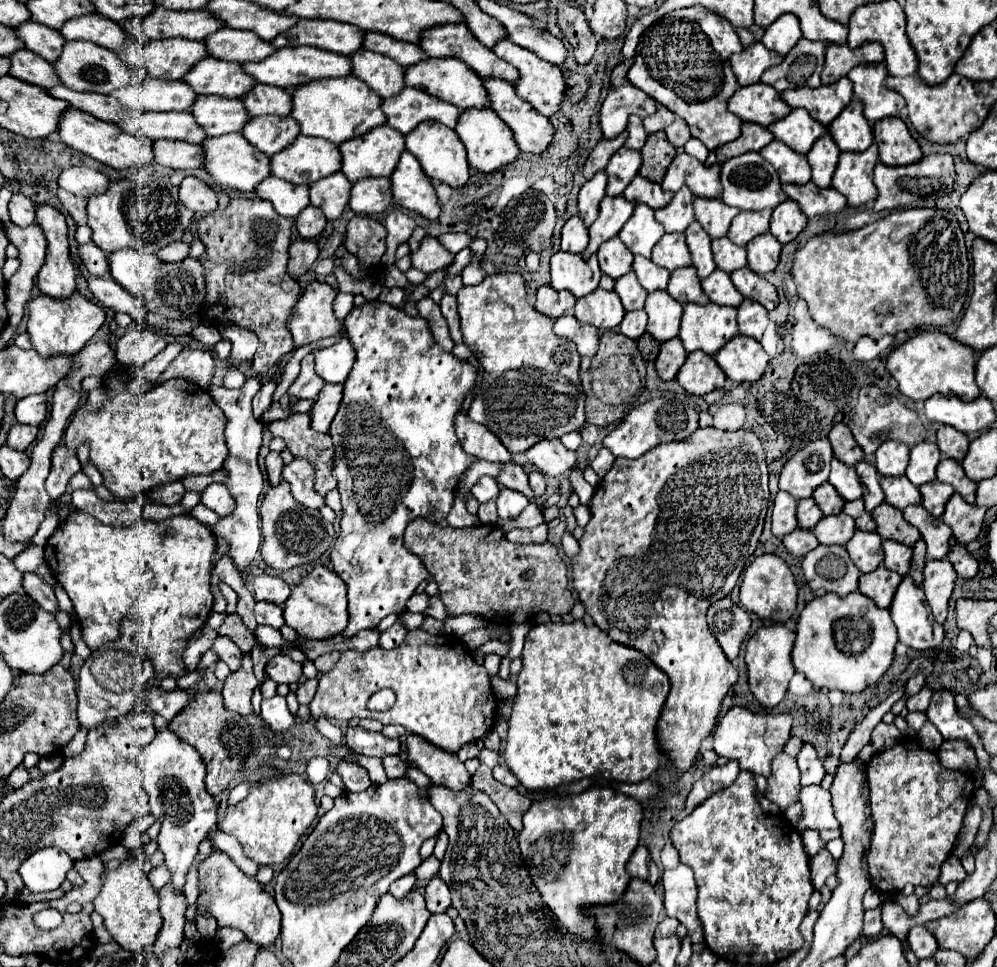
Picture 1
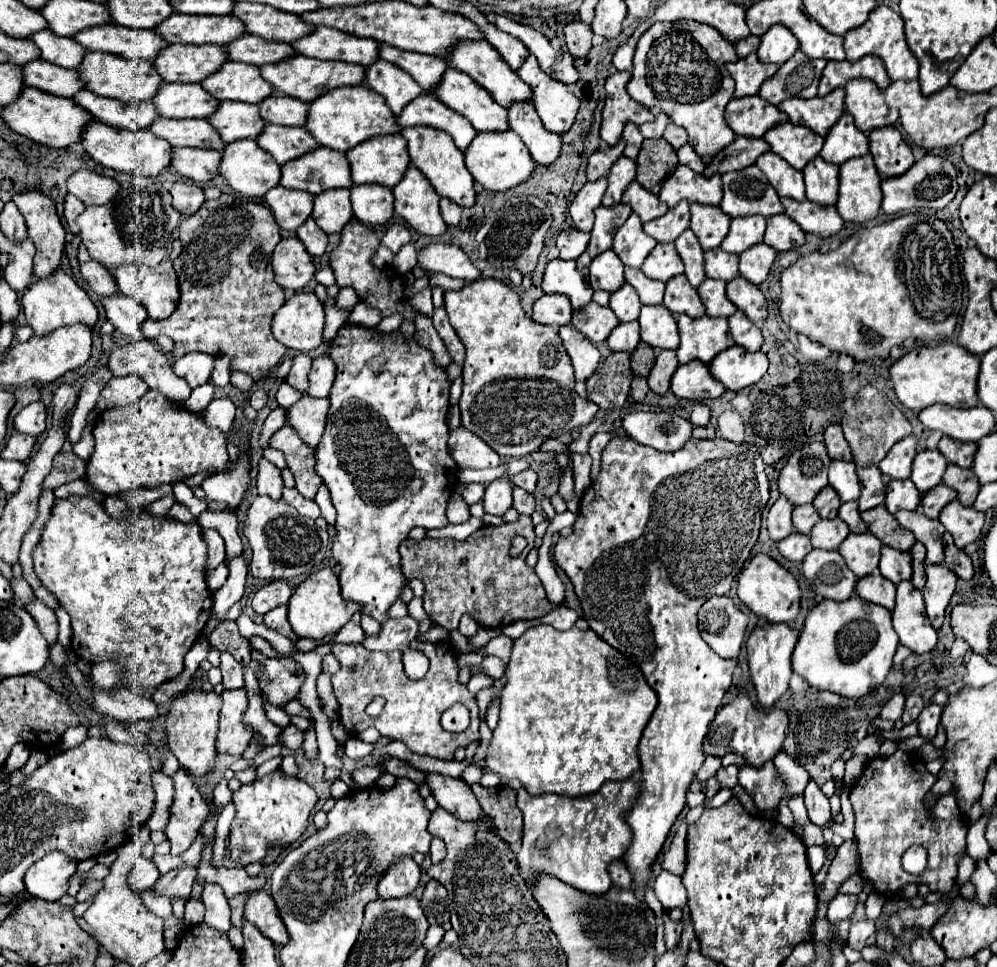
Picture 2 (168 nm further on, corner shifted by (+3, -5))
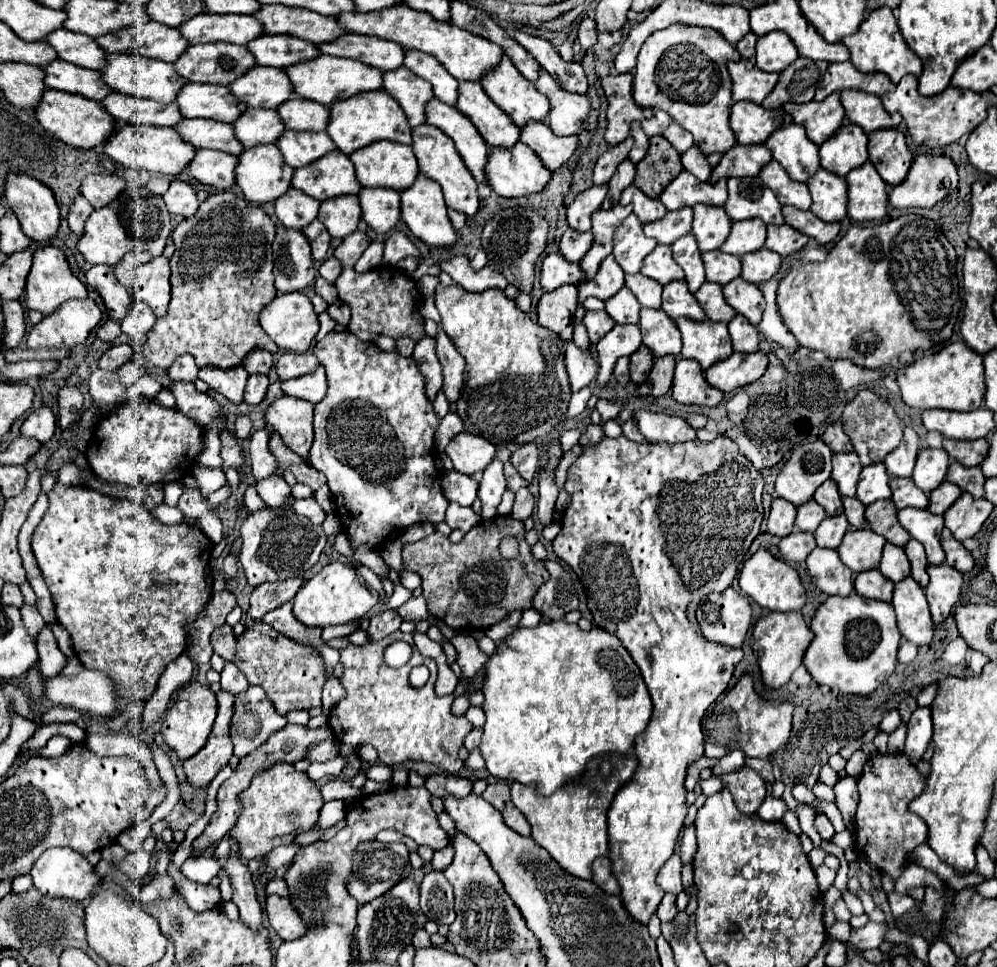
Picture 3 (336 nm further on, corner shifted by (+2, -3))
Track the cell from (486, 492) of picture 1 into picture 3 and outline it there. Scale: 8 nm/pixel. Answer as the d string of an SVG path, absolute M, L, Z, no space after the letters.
M458 471L446 473L440 479L440 485L442 485L442 493L446 495L446 499L454 501L462 507L470 507L476 499L476 493L478 493L478 483L472 477L462 475Z

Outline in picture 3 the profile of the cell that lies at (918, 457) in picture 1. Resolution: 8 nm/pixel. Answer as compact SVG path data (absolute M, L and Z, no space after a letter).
M922 449L918 453L912 479L926 495L930 495L930 491L934 491L944 481L948 465L950 457L944 449Z

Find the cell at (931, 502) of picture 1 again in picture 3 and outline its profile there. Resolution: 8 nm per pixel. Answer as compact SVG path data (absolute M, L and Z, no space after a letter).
M944 481L940 487L936 487L932 493L930 493L930 505L928 505L928 511L936 513L936 515L944 515L946 509L962 495L962 489L954 483L948 483Z

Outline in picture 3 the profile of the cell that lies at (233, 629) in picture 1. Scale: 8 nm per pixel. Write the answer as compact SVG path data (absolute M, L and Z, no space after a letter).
M222 625L218 629L212 631L210 635L210 643L214 647L214 653L220 655L224 661L232 661L236 655L236 637L232 633L230 625Z

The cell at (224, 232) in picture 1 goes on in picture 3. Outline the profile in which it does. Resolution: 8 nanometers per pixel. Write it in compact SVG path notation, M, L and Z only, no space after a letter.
M214 193L204 203L194 217L184 219L172 231L172 239L176 251L170 259L172 267L172 299L168 313L156 321L152 327L146 343L144 343L144 357L160 369L172 365L172 361L184 353L194 355L198 367L218 367L230 369L242 363L248 351L260 347L270 353L276 353L276 343L264 333L258 323L258 315L276 297L274 275L272 275L272 241L274 241L274 223L272 219L254 205L248 205L242 197L234 193Z

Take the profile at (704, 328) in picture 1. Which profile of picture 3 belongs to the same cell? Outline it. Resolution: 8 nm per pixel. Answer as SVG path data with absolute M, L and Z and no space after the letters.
M686 317L676 319L676 323L682 333L682 357L696 359L702 371L732 355L734 349L726 323L714 323L710 319L692 321Z

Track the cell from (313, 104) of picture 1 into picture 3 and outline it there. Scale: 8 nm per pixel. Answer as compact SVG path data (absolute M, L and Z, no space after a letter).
M368 91L362 95L354 95L346 101L338 101L330 109L330 113L332 117L326 133L332 137L336 147L346 155L382 139L412 145L412 127L408 125L408 119L398 101L386 95L386 91Z

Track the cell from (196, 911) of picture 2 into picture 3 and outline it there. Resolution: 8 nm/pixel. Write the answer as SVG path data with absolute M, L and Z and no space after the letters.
M173 853L170 854L170 860L168 864L168 873L174 877L176 881L176 889L184 895L186 903L190 909L194 911L206 911L206 909L212 909L216 905L222 903L220 899L220 889L216 887L210 887L210 885L200 885L200 883L194 883L194 881L188 881L182 871L176 868L173 864Z

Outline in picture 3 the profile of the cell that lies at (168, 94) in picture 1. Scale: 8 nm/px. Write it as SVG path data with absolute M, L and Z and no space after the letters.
M186 83L176 97L176 103L186 117L214 119L222 123L234 123L234 119L246 111L246 103L234 97L224 85Z

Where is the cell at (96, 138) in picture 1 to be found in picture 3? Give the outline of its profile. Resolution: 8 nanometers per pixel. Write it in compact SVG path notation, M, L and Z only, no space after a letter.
M122 125L104 145L104 153L114 159L116 163L122 163L126 167L144 169L150 173L164 173L164 175L178 175L184 167L190 165L190 159L194 159L194 149L188 143L182 141L178 131L154 127L154 125Z

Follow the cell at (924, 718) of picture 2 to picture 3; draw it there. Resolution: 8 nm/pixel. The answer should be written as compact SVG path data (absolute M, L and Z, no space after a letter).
M918 707L910 721L906 723L906 745L904 755L910 759L910 763L918 763L922 759L922 753L926 751L930 739L932 739L932 717L928 707Z

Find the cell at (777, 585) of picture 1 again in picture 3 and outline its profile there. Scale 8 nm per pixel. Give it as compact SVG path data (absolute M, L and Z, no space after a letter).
M758 549L740 571L740 589L744 595L752 597L760 607L770 611L800 611L806 603L806 593L800 583L798 573L784 561L772 557L766 549Z

